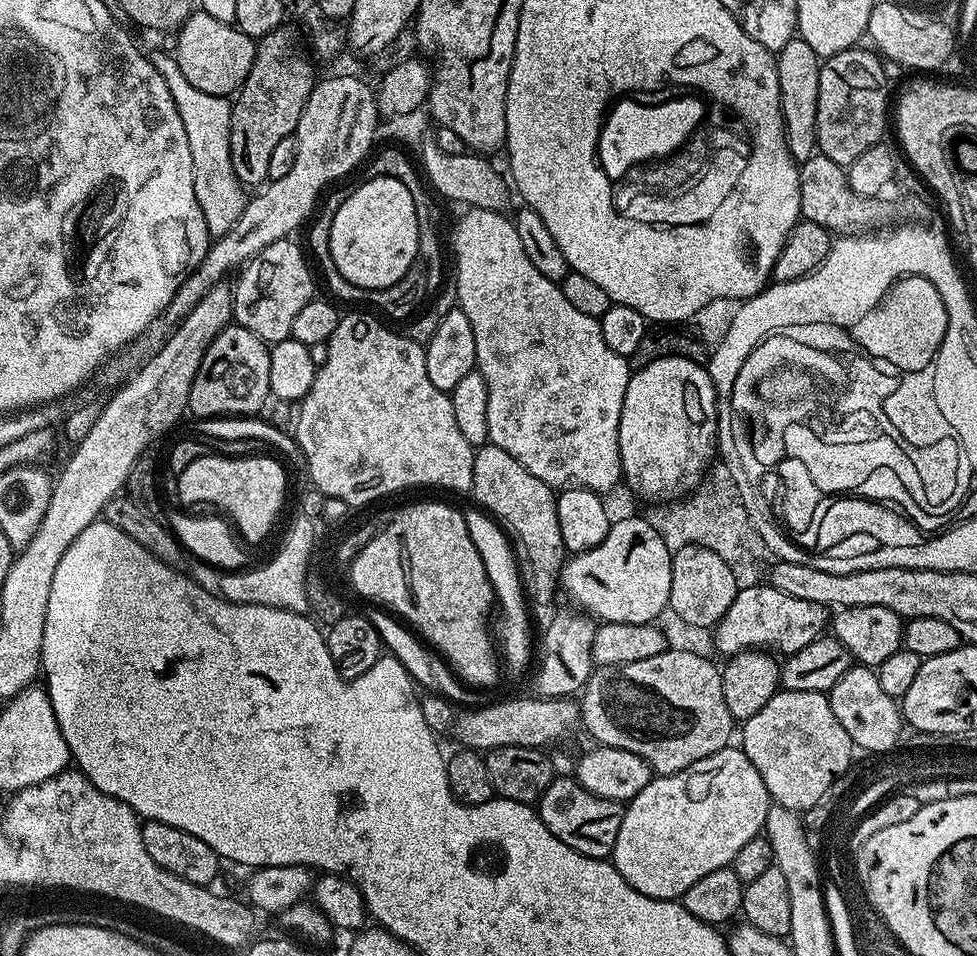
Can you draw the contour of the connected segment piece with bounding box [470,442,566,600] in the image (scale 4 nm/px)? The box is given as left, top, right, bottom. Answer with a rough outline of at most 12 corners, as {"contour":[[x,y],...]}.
{"contour":[[491,442],[471,499],[516,532],[548,600],[566,553],[557,493]]}

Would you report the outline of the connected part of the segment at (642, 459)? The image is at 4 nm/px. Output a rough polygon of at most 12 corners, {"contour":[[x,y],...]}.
{"contour":[[685,356],[631,373],[623,483],[686,484],[708,460],[714,377]]}

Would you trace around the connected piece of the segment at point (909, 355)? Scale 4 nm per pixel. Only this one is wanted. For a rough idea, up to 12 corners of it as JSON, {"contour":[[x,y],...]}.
{"contour":[[936,280],[884,284],[884,368],[940,364],[952,328]]}

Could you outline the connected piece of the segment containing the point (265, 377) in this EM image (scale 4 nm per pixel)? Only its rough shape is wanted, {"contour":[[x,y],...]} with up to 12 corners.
{"contour":[[235,322],[210,342],[187,411],[255,417],[269,349]]}

